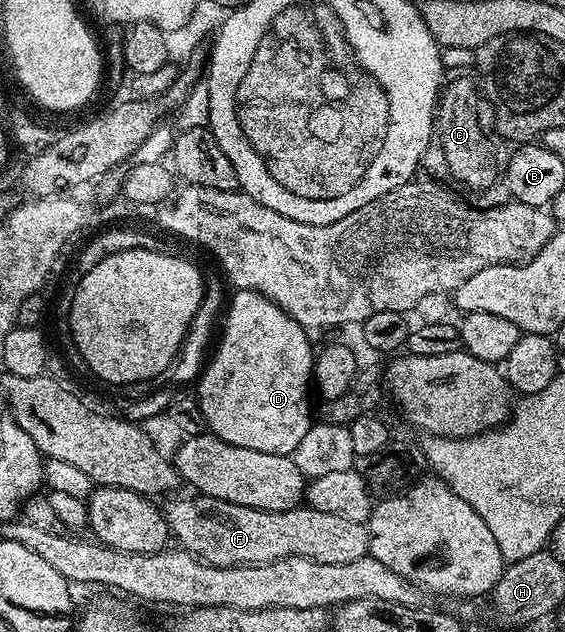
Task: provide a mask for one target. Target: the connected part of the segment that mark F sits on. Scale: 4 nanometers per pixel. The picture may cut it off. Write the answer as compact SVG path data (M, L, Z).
M195 493L193 497L171 497L171 502L164 506L166 522L173 541L209 566L255 566L290 557L322 564L350 564L369 555L369 527L362 522L307 506L272 512L225 502L211 494Z

